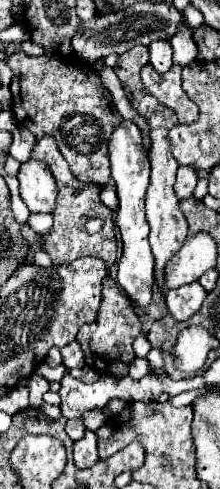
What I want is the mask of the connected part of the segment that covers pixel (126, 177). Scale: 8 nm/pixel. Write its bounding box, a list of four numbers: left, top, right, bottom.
[108,121,154,311]

